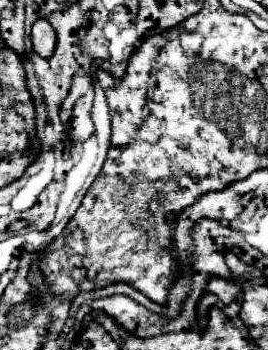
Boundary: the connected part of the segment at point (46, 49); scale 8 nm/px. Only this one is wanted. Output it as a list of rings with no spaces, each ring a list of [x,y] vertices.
[[[39,19],[39,21],[33,25],[31,41],[33,41],[33,51],[35,51],[37,55],[41,55],[41,57],[51,57],[53,51],[55,51],[55,43],[57,43],[55,29],[53,29],[45,19]]]

